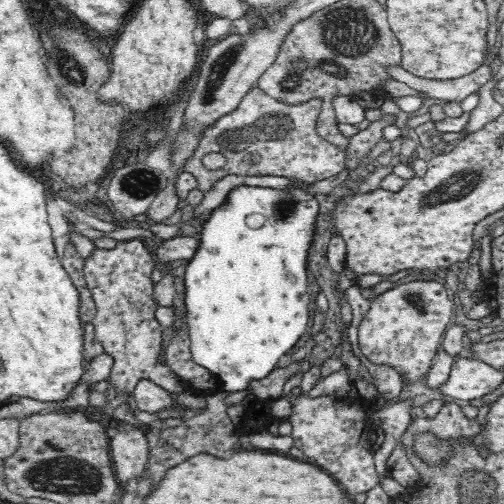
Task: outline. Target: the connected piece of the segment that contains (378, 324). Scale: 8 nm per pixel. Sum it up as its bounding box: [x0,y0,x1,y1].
[357,281,454,387]

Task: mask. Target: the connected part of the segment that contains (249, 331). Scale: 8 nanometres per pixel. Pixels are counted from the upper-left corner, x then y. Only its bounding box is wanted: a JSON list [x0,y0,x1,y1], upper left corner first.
[185,184,318,392]

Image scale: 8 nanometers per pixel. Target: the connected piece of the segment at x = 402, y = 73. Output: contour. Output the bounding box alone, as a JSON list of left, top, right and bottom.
[385,65,497,103]

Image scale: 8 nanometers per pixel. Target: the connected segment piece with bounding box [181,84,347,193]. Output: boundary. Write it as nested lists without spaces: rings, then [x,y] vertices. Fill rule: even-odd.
[[[255,84],[243,94],[238,107],[202,130],[196,150],[181,164],[182,172],[192,174],[203,193],[219,179],[231,174],[282,176],[311,184],[330,178],[346,168],[347,156],[315,132],[321,106],[320,97],[309,98],[300,104],[280,102]],[[212,152],[226,159],[218,170],[208,170],[202,163],[204,157]]]

